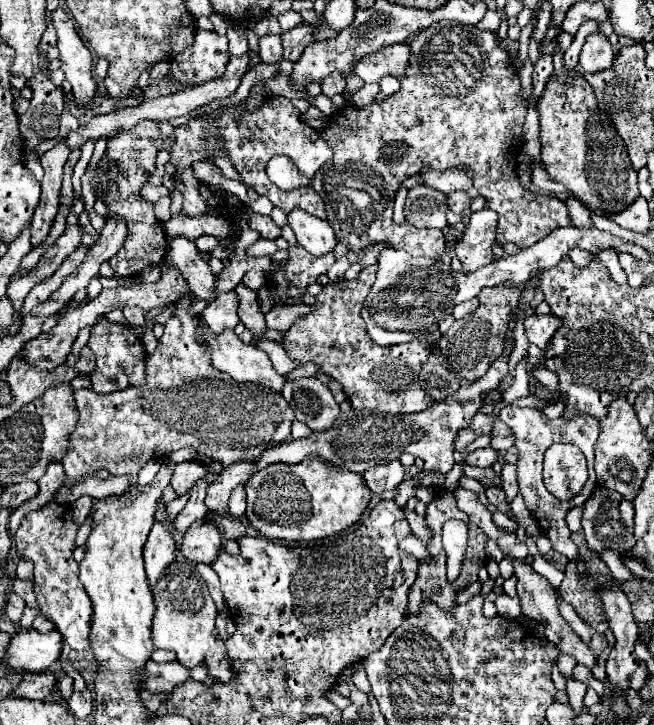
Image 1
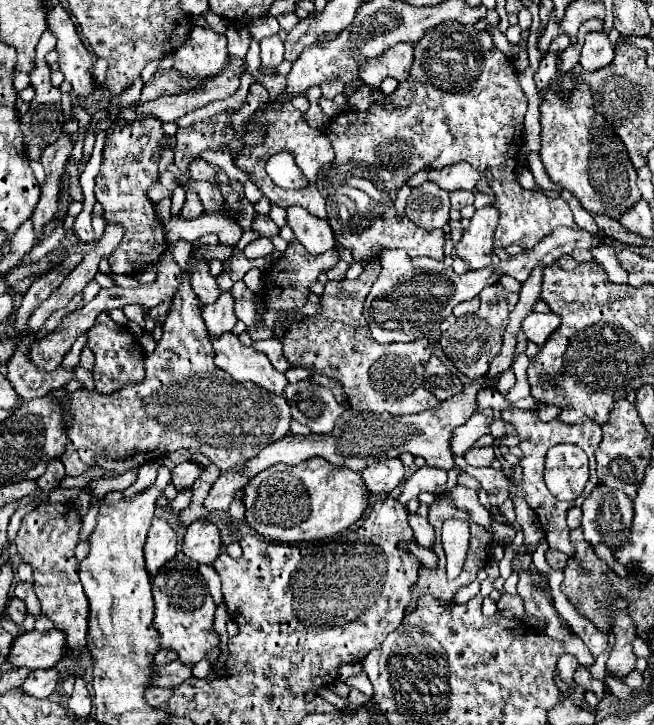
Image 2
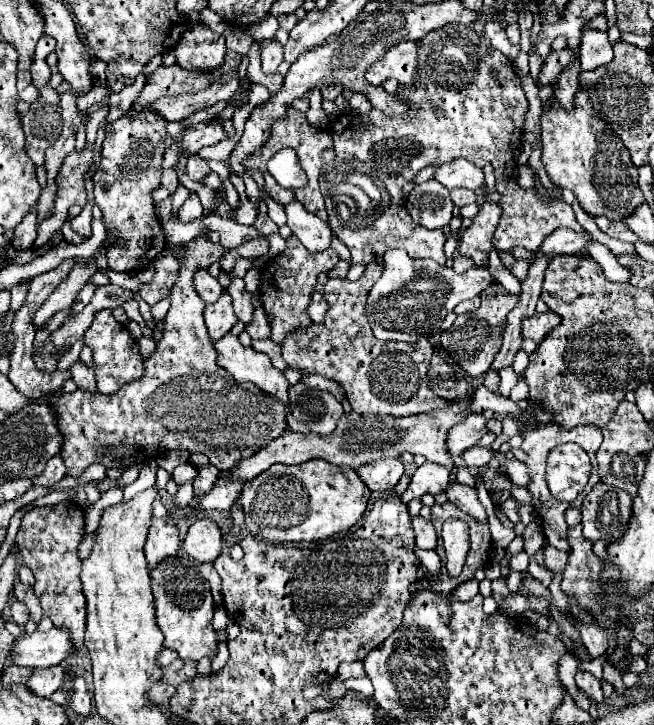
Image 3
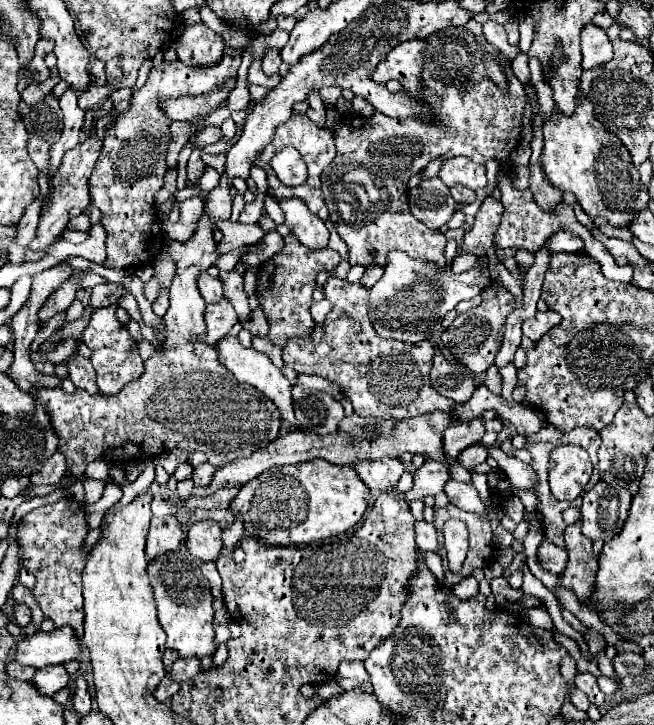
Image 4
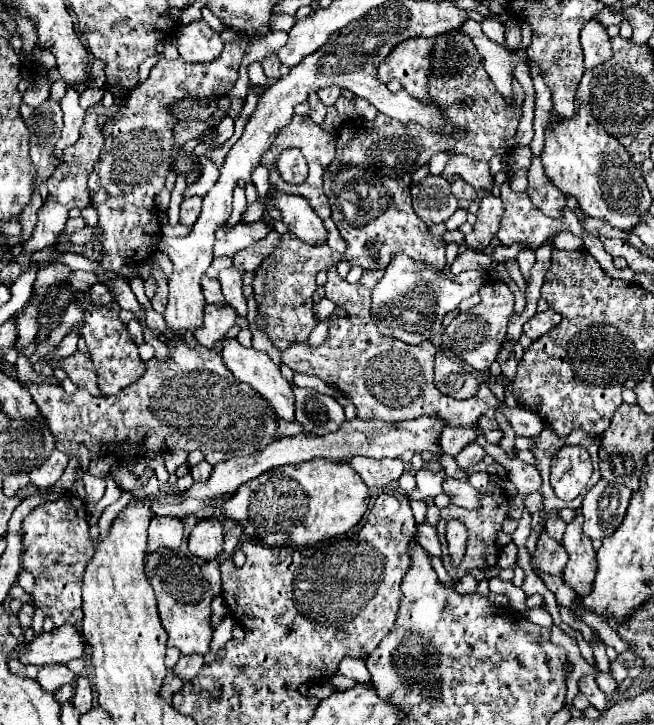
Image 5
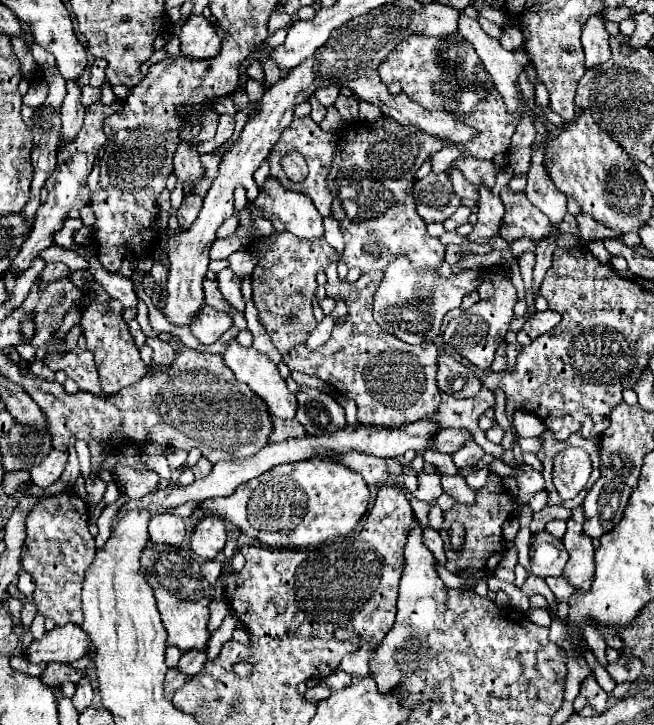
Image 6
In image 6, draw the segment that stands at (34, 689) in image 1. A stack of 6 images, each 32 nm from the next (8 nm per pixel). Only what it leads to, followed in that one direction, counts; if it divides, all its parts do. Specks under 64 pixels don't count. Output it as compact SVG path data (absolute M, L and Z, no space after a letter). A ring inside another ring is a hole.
M48 664L46 670L42 672L42 682L44 682L48 688L54 688L54 686L60 686L60 684L64 684L64 682L74 682L74 684L78 684L84 676L86 676L84 670L72 668L70 664Z

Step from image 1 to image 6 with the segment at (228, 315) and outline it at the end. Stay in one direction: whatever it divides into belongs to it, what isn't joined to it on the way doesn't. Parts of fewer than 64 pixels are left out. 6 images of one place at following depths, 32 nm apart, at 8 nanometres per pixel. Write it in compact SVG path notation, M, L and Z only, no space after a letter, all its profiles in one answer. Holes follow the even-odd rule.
M204 304L204 308L200 308L200 316L196 316L196 320L192 320L190 330L202 344L212 344L230 326L232 326L232 318L226 312L216 312L214 308Z

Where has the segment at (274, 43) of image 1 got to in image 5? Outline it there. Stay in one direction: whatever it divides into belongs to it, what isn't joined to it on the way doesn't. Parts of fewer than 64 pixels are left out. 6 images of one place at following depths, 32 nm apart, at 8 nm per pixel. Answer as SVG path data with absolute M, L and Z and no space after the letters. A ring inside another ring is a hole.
M270 54L270 56L266 56L266 58L262 60L262 68L264 68L264 74L266 74L268 78L280 78L280 62L276 62L274 58L276 58L276 56Z

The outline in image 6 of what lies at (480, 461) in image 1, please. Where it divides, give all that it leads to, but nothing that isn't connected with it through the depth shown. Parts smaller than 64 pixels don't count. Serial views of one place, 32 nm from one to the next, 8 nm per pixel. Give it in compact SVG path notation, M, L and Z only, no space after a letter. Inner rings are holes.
M470 438L470 440L464 442L464 446L462 446L460 450L456 450L456 452L452 454L452 462L454 462L456 466L460 466L460 468L470 468L470 466L474 466L482 456L484 456L484 450Z

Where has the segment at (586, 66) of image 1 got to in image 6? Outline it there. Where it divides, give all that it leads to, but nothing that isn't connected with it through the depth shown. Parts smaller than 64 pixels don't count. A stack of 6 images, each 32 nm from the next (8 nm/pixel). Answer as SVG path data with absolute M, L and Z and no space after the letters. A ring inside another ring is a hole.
M592 14L582 28L582 48L586 54L586 68L592 68L596 64L602 64L610 58L610 46L608 46L610 34L604 28L604 20L600 14Z

